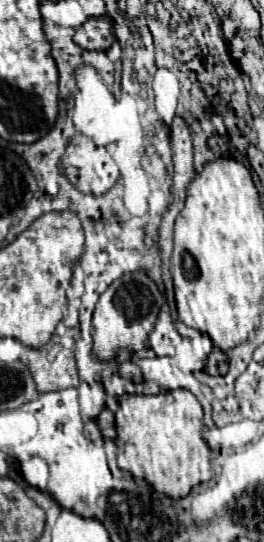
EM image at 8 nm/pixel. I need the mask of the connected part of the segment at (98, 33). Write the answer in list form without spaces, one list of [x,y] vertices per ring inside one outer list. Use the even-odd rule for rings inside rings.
[[[109,17],[87,19],[81,27],[77,27],[73,41],[87,51],[107,51],[115,41],[111,19]]]

